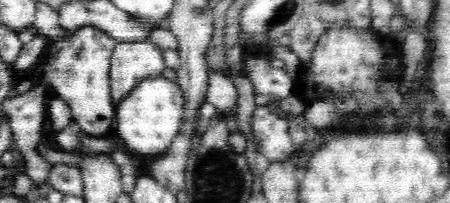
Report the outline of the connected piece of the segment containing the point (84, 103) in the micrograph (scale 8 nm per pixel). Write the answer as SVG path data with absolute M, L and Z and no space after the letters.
M91 25L79 27L74 32L72 37L68 37L64 41L48 42L45 49L48 61L45 63L43 79L46 85L49 86L49 91L54 92L55 95L58 95L58 97L70 106L73 122L78 124L82 133L95 137L107 136L113 131L115 120L116 106L112 102L109 71L111 67L111 55L118 41L111 38L100 28L95 28Z

